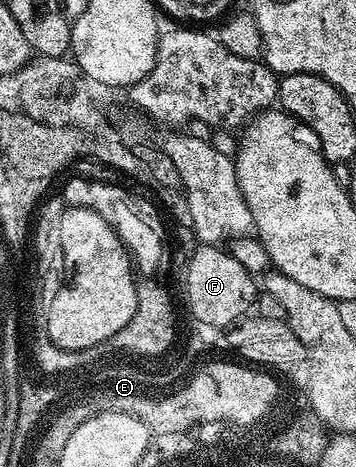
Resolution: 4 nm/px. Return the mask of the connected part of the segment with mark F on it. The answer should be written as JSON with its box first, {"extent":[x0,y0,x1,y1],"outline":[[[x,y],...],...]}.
{"extent":[183,244,259,328],"outline":[[[201,244],[190,253],[189,263],[183,270],[183,281],[189,285],[193,310],[196,311],[198,323],[202,326],[223,326],[229,328],[238,320],[246,317],[259,294],[259,286],[254,275],[239,264],[228,249],[217,244]]]}

